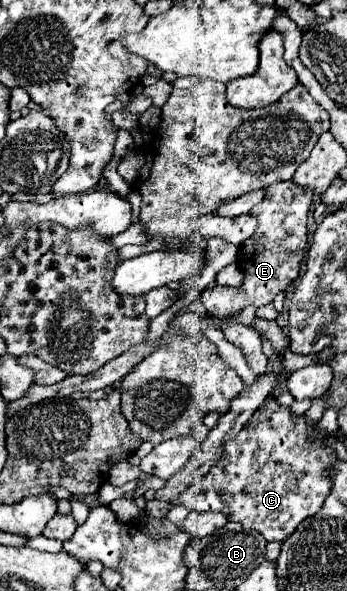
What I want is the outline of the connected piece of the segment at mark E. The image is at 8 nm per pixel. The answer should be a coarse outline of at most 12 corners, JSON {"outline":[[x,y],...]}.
{"outline":[[264,189],[240,245],[244,283],[202,293],[210,315],[268,305],[298,277],[312,191]]}

